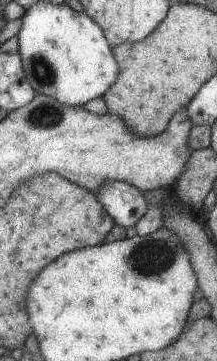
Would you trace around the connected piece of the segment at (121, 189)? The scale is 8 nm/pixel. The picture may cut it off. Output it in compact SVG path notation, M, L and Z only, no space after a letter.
M115 179L103 181L93 193L99 195L107 214L114 218L114 222L126 229L135 226L147 213L147 201L143 193L123 181Z

